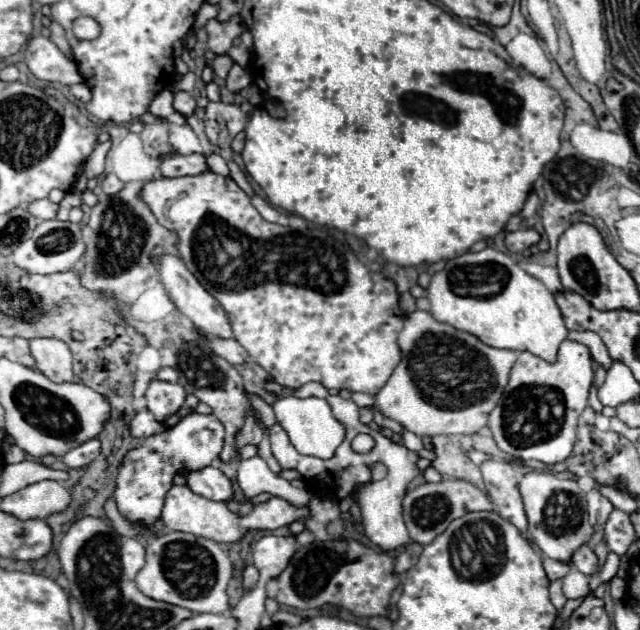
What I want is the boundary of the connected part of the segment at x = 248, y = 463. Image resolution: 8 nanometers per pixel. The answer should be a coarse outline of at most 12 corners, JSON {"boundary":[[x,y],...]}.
{"boundary":[[259,456],[241,460],[237,482],[247,498],[261,492],[293,506],[311,500]]}

